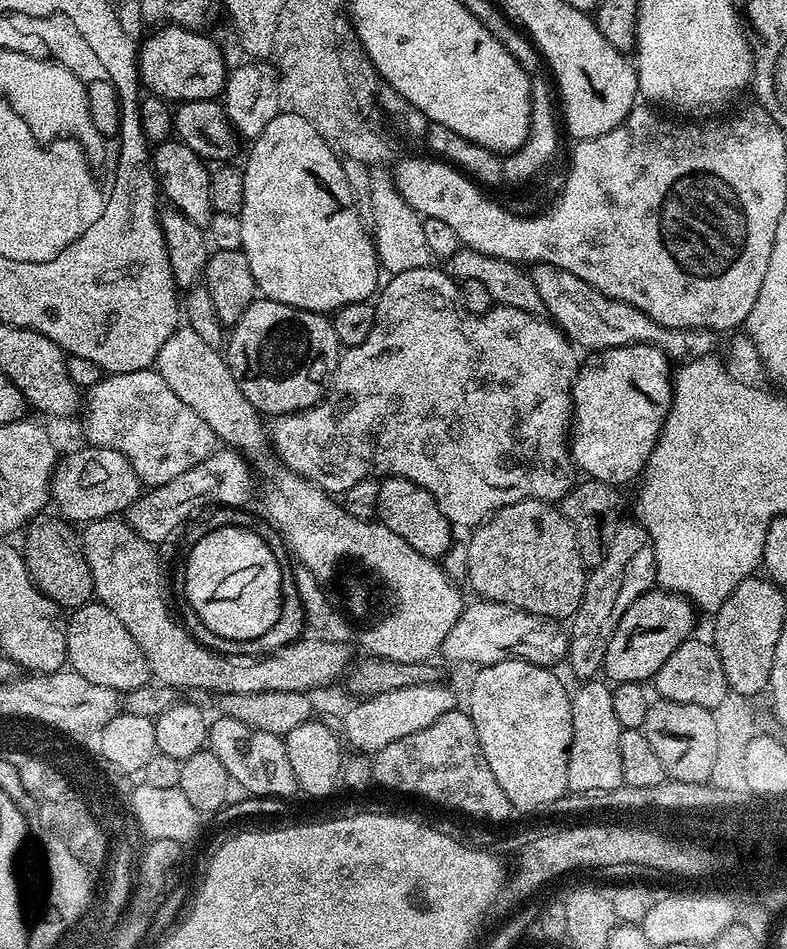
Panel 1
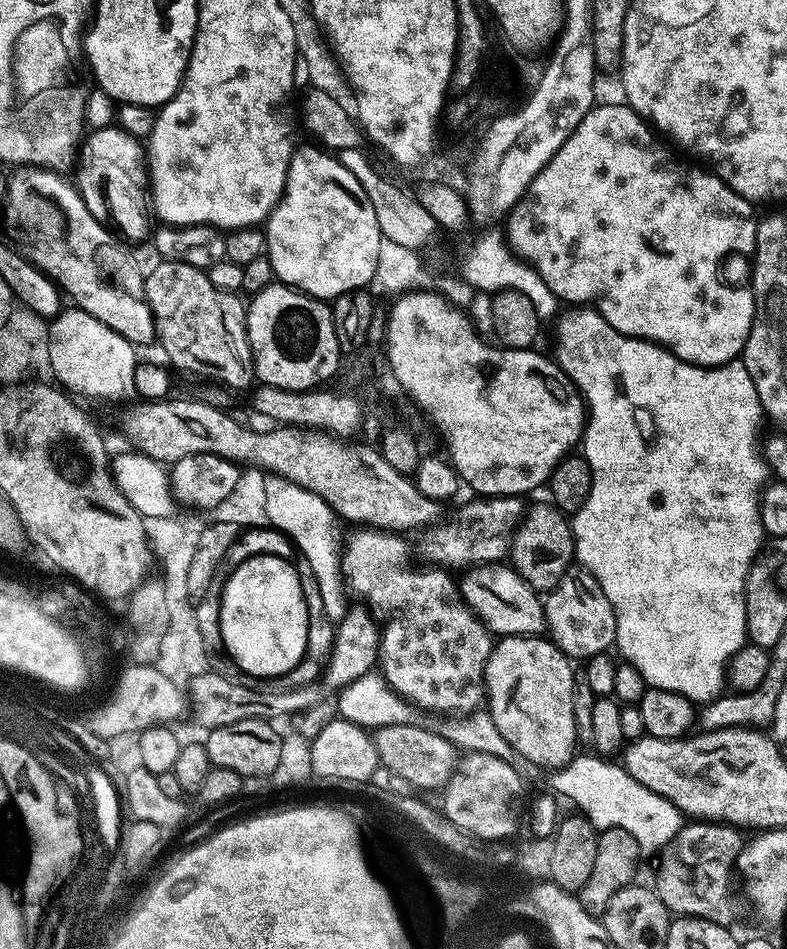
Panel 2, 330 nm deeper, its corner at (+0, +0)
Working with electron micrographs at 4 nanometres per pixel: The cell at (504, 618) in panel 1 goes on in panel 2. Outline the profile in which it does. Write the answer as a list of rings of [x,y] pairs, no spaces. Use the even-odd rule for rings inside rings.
[[[578,564],[569,567],[559,584],[547,593],[544,614],[545,625],[553,643],[569,659],[587,660],[609,651],[615,645],[617,619],[614,618],[613,607],[594,576]]]

